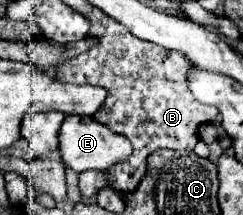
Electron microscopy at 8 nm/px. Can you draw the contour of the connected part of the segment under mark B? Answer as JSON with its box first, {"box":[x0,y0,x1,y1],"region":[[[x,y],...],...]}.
{"box":[55,17,219,197],"region":[[[109,17],[107,21],[93,19],[91,33],[87,37],[97,39],[97,45],[69,59],[63,69],[55,69],[55,77],[67,83],[99,85],[107,91],[103,105],[95,111],[95,121],[111,127],[113,133],[125,135],[133,145],[133,153],[127,163],[105,169],[109,187],[125,197],[127,193],[135,191],[143,179],[149,153],[155,149],[193,151],[199,141],[199,125],[213,123],[219,111],[211,105],[199,103],[187,89],[187,73],[193,65],[189,57],[183,57],[183,53],[137,39]]]}

